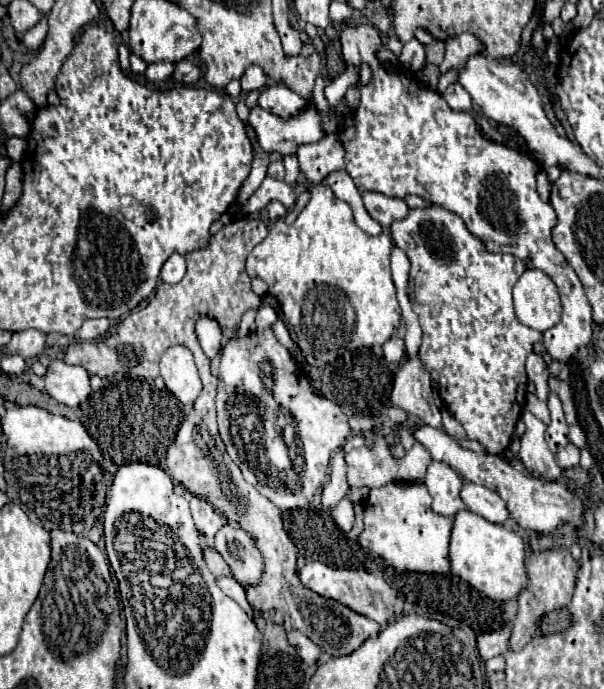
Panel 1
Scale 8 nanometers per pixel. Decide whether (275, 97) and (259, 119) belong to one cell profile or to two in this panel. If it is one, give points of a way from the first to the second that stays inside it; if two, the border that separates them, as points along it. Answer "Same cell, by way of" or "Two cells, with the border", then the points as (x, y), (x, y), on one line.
Two cells, with the border (255, 103), (262, 107), (262, 109), (288, 120), (288, 118), (298, 115), (313, 102)

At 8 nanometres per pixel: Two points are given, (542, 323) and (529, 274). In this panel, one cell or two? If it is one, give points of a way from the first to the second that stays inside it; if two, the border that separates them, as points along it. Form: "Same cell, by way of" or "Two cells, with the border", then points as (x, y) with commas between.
Same cell, by way of (538, 299)

